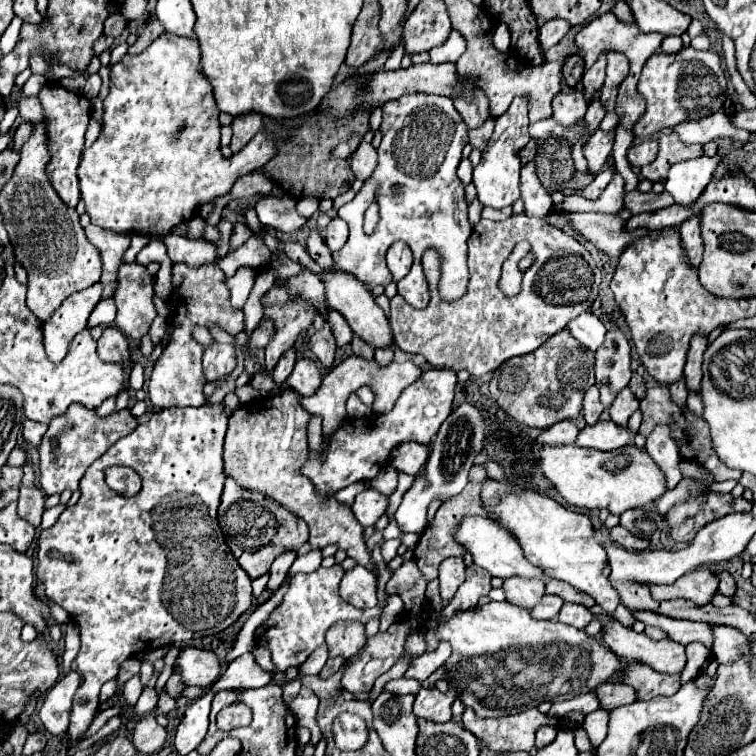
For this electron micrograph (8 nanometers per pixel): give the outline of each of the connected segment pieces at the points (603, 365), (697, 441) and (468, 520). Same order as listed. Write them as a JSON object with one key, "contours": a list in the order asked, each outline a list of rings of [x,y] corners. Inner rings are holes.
{"contours":[[[[619,329],[605,335],[603,345],[595,353],[595,377],[601,391],[601,403],[609,407],[615,395],[631,381],[631,345]]],[[[659,385],[659,387],[647,389],[645,399],[641,401],[641,411],[643,411],[643,423],[639,427],[639,435],[649,437],[651,431],[655,429],[655,425],[667,425],[671,429],[671,439],[675,441],[681,459],[695,461],[695,463],[703,465],[705,469],[711,471],[711,475],[715,477],[715,481],[727,481],[727,479],[739,479],[741,477],[739,469],[729,469],[727,465],[721,465],[721,461],[717,461],[717,455],[713,453],[713,445],[709,441],[709,425],[701,417],[693,415],[687,409],[687,405],[679,407],[677,403],[673,403],[667,385]]],[[[463,517],[463,521],[453,529],[453,539],[473,555],[475,565],[487,569],[493,577],[505,579],[505,577],[519,575],[519,577],[541,577],[545,583],[549,581],[549,577],[545,577],[545,573],[541,573],[541,569],[533,567],[525,559],[517,541],[513,541],[513,537],[509,537],[509,533],[505,533],[505,529],[493,525],[493,521],[487,521],[485,517]]]]}

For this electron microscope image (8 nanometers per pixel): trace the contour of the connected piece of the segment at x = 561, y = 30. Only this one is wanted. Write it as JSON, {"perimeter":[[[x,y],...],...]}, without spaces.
{"perimeter":[[[553,19],[553,21],[547,21],[541,29],[539,29],[539,45],[543,51],[551,49],[553,45],[557,45],[569,31],[569,23],[563,21],[563,19]]]}

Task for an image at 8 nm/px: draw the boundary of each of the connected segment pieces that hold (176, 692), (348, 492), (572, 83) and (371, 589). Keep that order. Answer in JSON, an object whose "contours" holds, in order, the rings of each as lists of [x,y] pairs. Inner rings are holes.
{"contours":[[[[173,671],[173,675],[169,677],[165,689],[167,689],[167,693],[169,693],[173,699],[179,699],[179,697],[181,697],[181,691],[185,689],[185,685],[181,685],[181,677],[179,677],[177,671]]],[[[369,481],[357,482],[347,486],[345,489],[338,491],[335,493],[334,497],[340,503],[352,506],[356,495],[369,488]]],[[[577,53],[565,57],[563,77],[565,77],[565,81],[567,81],[569,87],[577,87],[577,85],[579,85],[581,77],[583,77],[583,71],[585,71],[585,67],[583,67],[583,59],[581,59]]],[[[355,565],[351,571],[345,571],[339,583],[339,595],[343,601],[359,607],[369,609],[377,605],[377,577],[371,575],[361,565]]]]}

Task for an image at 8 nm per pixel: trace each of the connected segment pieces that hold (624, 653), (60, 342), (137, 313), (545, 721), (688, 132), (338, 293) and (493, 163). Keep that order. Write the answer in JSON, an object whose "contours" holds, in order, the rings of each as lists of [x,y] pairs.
{"contours":[[[[609,619],[601,627],[601,639],[627,663],[641,661],[661,673],[681,673],[685,667],[685,647],[671,639],[653,641],[645,633],[635,633],[615,619]]],[[[101,283],[83,289],[81,293],[73,293],[63,305],[43,323],[43,337],[45,337],[45,351],[49,361],[61,363],[67,355],[67,349],[73,337],[87,327],[87,319],[93,307],[101,299]]],[[[123,263],[119,269],[119,287],[113,295],[117,305],[117,319],[119,329],[131,339],[139,341],[147,335],[151,321],[155,319],[157,311],[153,305],[153,277],[149,271],[133,263]]],[[[465,709],[463,727],[475,733],[489,749],[497,753],[507,751],[531,751],[535,745],[535,733],[541,725],[557,727],[557,719],[539,713],[537,709],[527,709],[517,715],[483,719],[473,709]]],[[[721,111],[719,113],[713,113],[709,117],[697,119],[697,121],[683,121],[683,123],[679,123],[679,125],[673,127],[673,133],[677,133],[679,139],[685,145],[693,145],[693,143],[705,145],[705,143],[715,141],[719,137],[739,139],[739,141],[747,143],[749,137],[751,137],[749,131],[741,131],[741,129],[733,127],[729,123],[729,119]]],[[[323,269],[319,273],[319,277],[325,283],[327,305],[331,309],[339,311],[347,319],[347,323],[349,323],[349,327],[353,329],[355,335],[359,335],[363,341],[371,343],[375,349],[377,347],[389,347],[389,345],[393,345],[393,335],[391,335],[389,321],[387,321],[383,309],[371,297],[371,293],[361,285],[361,281],[357,281],[351,273],[343,271],[343,269]]],[[[519,97],[513,99],[511,107],[495,119],[495,131],[483,151],[481,163],[473,171],[473,183],[477,187],[477,199],[485,207],[503,209],[507,205],[513,205],[519,199],[519,175],[521,175],[521,161],[519,151],[529,143],[529,131],[527,131],[529,119],[527,119],[527,107],[525,101]]]]}

